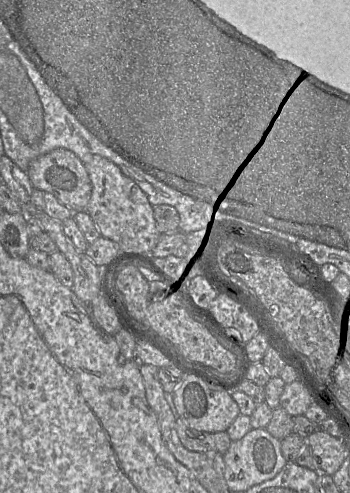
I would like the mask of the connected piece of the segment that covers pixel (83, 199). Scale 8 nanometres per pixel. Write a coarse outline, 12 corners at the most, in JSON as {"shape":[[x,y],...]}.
{"shape":[[57,148],[30,163],[34,189],[73,212],[86,211],[92,185],[84,163]]}

